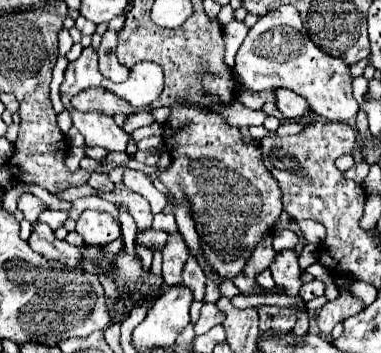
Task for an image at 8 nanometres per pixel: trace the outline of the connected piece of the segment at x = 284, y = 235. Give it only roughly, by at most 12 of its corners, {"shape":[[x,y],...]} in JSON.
{"shape":[[291,230],[273,232],[273,248],[295,248],[297,234]]}

